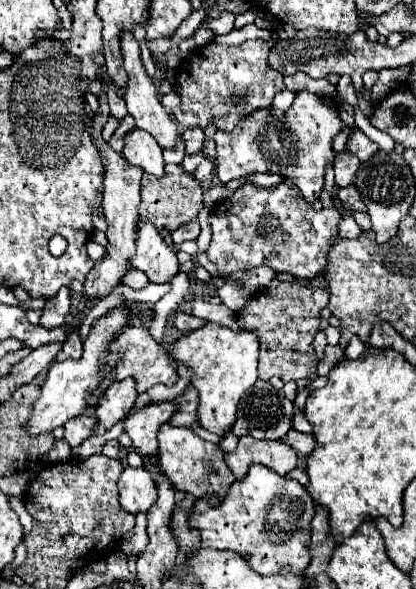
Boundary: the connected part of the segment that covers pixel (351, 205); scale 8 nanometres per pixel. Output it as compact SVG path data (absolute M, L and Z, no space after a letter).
M354 185L346 189L338 189L338 199L346 211L366 211L366 205L362 203L360 193L358 189L354 189Z

